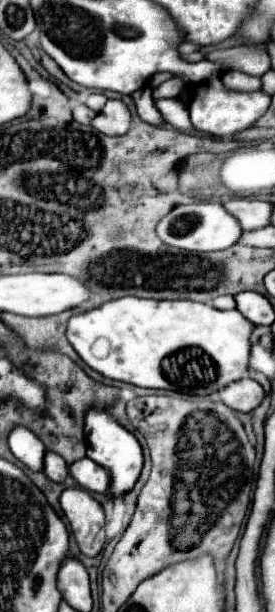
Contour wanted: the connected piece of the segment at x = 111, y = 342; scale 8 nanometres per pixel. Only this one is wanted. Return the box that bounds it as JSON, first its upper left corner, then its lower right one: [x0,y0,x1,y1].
[67,297,255,395]

